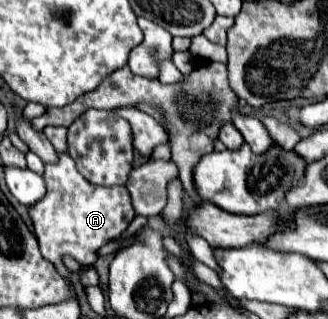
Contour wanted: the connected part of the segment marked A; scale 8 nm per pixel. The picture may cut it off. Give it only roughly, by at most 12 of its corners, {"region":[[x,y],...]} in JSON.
{"region":[[67,153],[29,207],[41,255],[95,263],[135,211],[125,187],[93,185]]}

